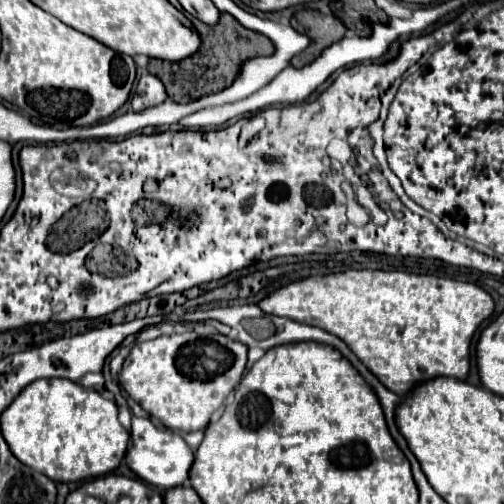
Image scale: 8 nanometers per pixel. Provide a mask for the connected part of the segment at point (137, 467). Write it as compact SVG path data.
M132 417L132 449L128 449L128 465L130 469L150 485L172 489L184 485L190 477L190 467L194 463L194 453L186 445L186 441L168 429L156 429L150 419Z

